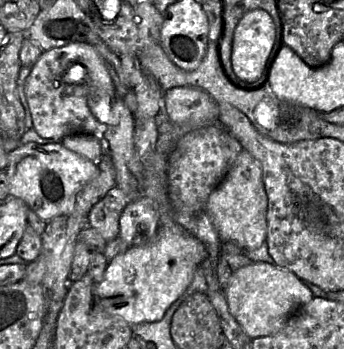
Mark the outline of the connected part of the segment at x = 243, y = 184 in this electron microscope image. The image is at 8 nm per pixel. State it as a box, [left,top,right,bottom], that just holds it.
[205,150,268,250]

